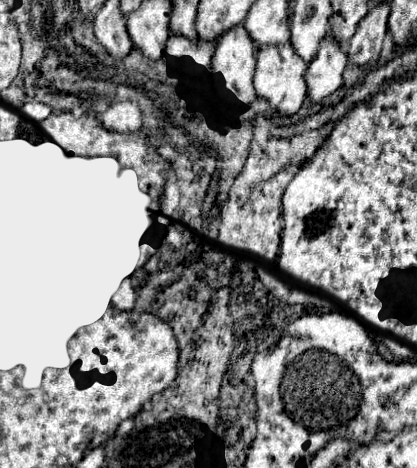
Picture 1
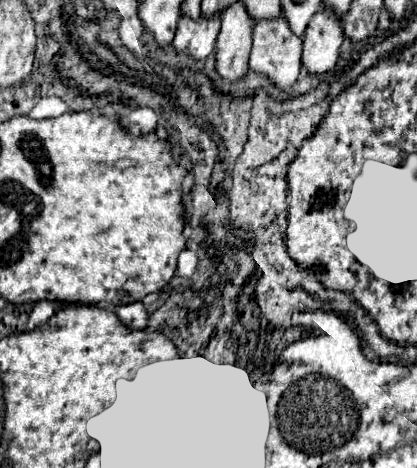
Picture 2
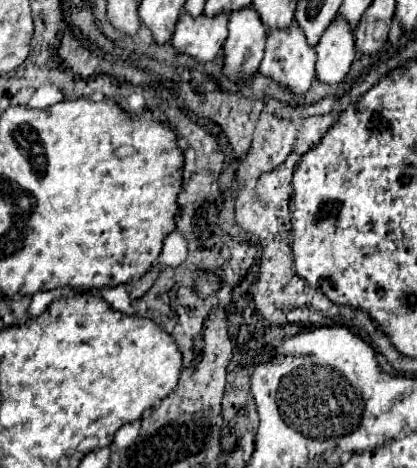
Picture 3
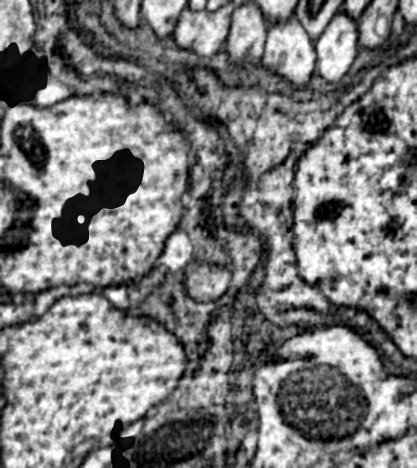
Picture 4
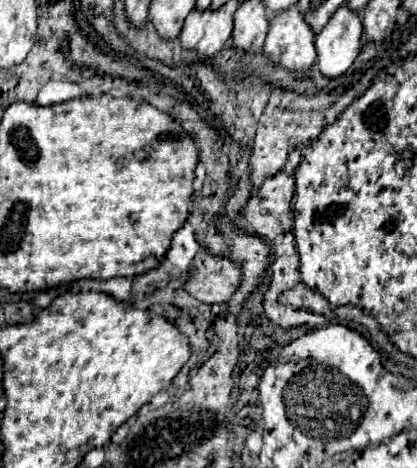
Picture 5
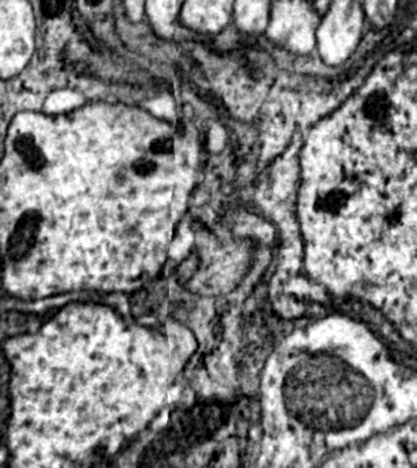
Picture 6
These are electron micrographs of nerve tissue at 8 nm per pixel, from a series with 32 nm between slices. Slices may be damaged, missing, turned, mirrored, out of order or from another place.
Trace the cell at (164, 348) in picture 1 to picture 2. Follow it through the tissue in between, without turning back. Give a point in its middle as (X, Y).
(85, 377)

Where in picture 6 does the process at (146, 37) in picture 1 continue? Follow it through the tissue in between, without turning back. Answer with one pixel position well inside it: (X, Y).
(167, 5)

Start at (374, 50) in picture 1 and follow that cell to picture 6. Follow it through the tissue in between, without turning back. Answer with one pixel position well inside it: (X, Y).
(379, 5)

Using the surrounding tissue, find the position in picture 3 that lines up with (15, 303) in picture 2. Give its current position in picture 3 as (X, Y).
(8, 298)

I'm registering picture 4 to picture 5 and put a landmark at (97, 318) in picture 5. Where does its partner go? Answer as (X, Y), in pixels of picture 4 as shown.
(99, 321)

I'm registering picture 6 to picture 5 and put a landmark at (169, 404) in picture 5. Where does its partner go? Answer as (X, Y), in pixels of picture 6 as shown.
(178, 397)

